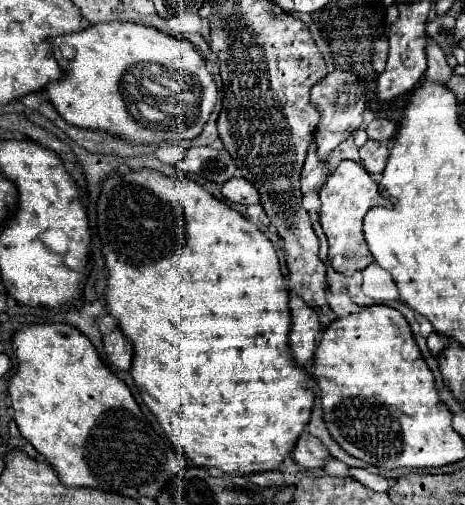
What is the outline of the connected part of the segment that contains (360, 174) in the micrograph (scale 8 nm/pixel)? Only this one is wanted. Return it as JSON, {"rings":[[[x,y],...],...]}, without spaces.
{"rings":[[[343,161],[337,167],[337,171],[333,171],[327,177],[327,183],[319,193],[319,199],[321,199],[319,219],[321,219],[323,233],[327,235],[327,241],[329,241],[331,267],[343,275],[353,275],[355,271],[361,271],[367,265],[371,265],[373,257],[371,257],[371,251],[369,251],[363,231],[361,231],[363,217],[367,215],[367,211],[371,207],[389,205],[389,201],[381,197],[379,189],[377,189],[377,181],[359,163]]]}

